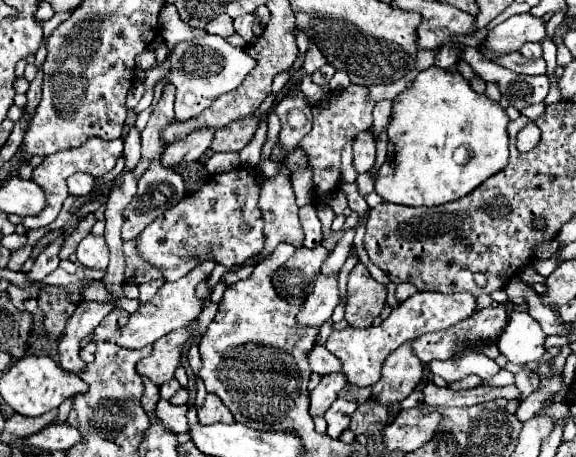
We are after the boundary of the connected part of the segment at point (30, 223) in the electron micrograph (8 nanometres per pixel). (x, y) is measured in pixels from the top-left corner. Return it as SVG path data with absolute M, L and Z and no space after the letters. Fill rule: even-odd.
M93 138L93 140L87 140L81 148L75 148L75 150L69 150L69 152L57 152L57 154L45 156L43 164L35 168L35 172L33 172L33 180L35 180L37 184L41 184L41 188L45 190L45 196L47 196L49 204L41 210L41 214L23 218L23 226L25 226L27 230L35 230L35 228L43 228L43 226L51 224L51 222L59 216L61 206L63 206L65 198L69 196L65 180L67 180L71 174L75 174L75 172L87 172L87 174L93 174L95 178L101 178L101 176L105 176L107 172L113 170L113 166L117 164L117 158L119 158L121 154L123 154L123 140L121 140L121 138L117 138L117 140L109 140L109 142L103 142L103 140Z

